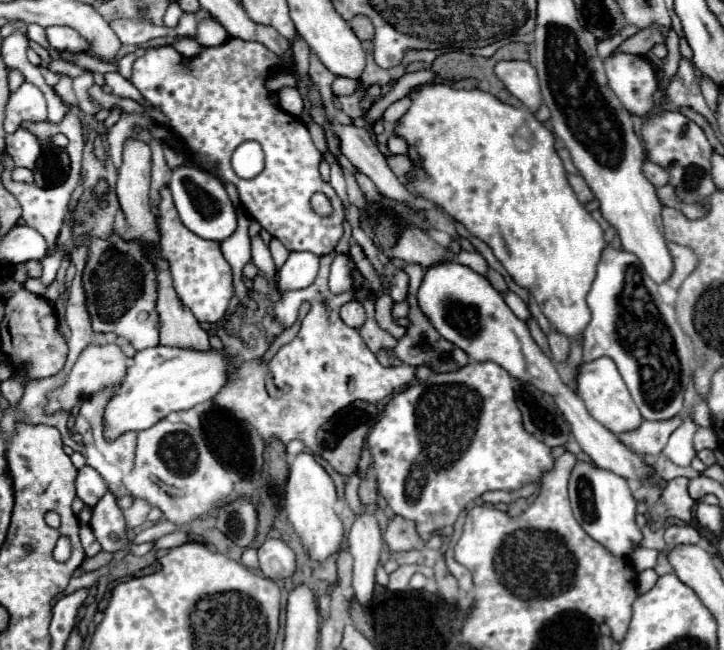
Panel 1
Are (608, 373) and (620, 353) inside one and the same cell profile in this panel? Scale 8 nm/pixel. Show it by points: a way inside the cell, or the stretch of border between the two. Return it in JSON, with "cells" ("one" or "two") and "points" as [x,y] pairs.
{"cells":"two","points":[[583,362],[592,361],[604,356],[613,359],[644,420]]}

